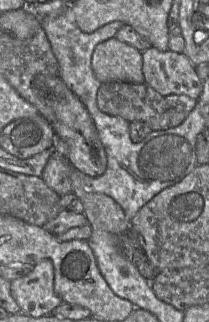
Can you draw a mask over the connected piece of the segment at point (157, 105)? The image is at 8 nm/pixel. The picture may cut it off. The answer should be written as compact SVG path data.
M122 81L101 83L97 91L97 105L102 112L122 117L128 122L145 122L152 131L176 127L185 120L188 114L170 106L164 96L146 83L137 84Z

